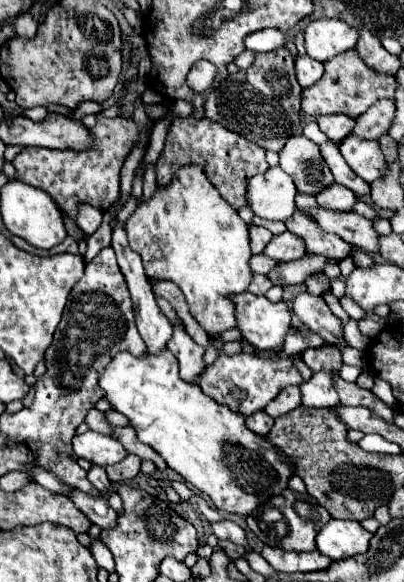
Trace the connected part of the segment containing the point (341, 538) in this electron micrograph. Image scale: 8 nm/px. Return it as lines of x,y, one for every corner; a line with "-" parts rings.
329,520
317,534
317,550
331,560
363,554
369,550
371,532
355,520

